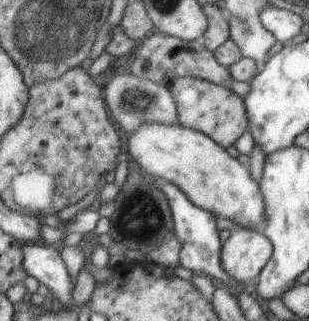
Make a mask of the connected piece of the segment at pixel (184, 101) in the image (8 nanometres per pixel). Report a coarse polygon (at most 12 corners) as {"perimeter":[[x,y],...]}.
{"perimeter":[[198,77],[166,87],[177,122],[228,148],[249,124],[242,100]]}

